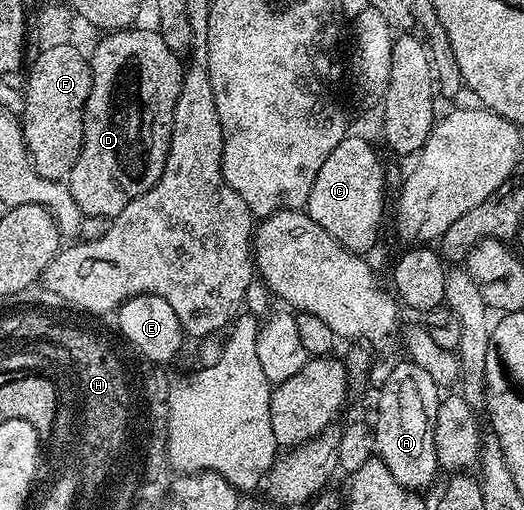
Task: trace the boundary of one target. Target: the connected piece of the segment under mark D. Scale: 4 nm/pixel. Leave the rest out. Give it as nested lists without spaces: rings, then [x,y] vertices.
[[[128,28],[125,30],[116,30],[102,35],[103,38],[95,46],[95,51],[90,51],[89,61],[91,63],[91,91],[89,100],[83,109],[83,143],[81,144],[81,156],[77,156],[77,164],[73,164],[71,173],[67,175],[65,184],[71,190],[73,200],[77,208],[85,216],[105,216],[106,218],[115,218],[125,208],[125,204],[132,202],[137,196],[147,194],[157,184],[161,172],[165,168],[165,160],[169,152],[171,143],[171,133],[173,132],[173,112],[177,108],[177,96],[181,92],[183,83],[184,63],[179,63],[180,55],[165,44],[165,40],[159,35],[158,29],[139,30],[140,28]]]

